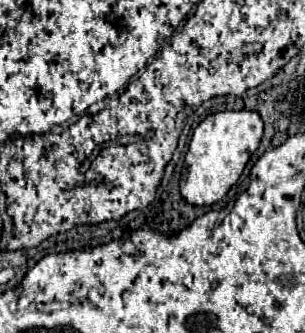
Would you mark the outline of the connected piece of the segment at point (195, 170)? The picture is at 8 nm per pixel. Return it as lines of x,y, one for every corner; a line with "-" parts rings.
219,111
207,115
193,131
181,171
181,195
191,205
213,205
237,183
249,157
263,137
263,121
257,111

